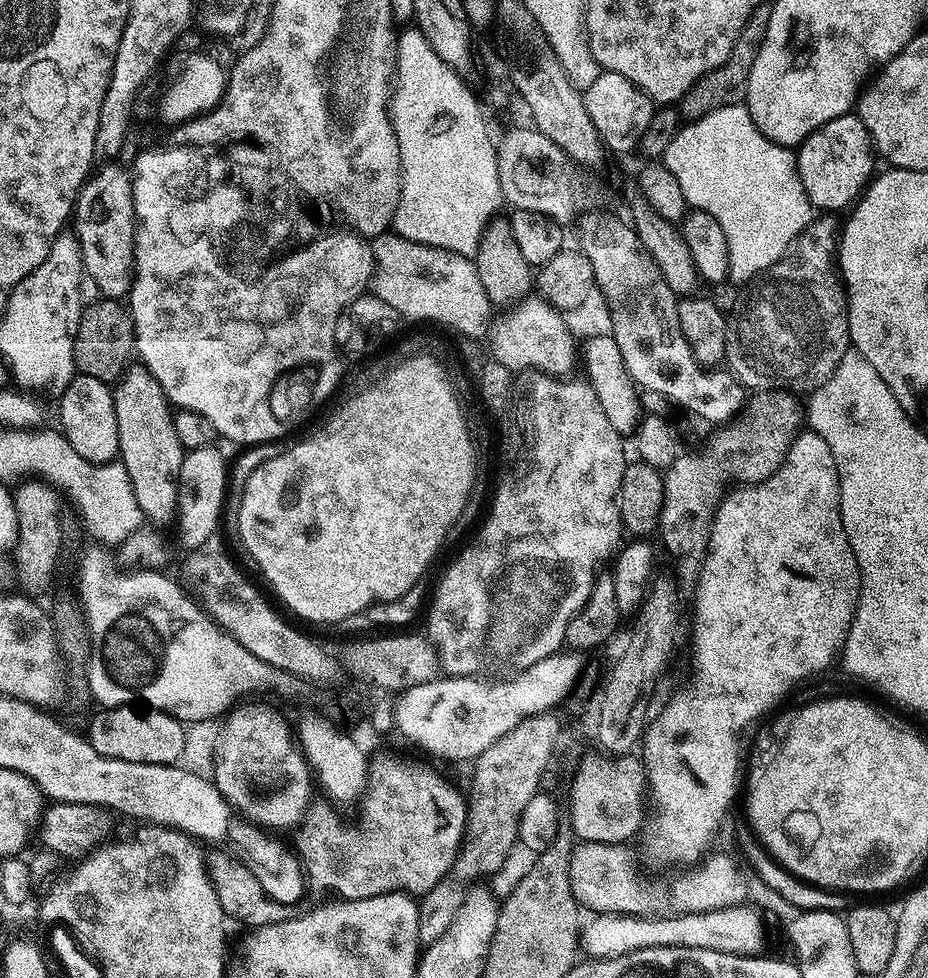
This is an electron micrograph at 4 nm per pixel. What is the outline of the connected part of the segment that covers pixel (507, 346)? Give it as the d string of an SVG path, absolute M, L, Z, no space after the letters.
M525 298L515 305L512 311L507 313L505 320L498 319L490 332L492 338L492 348L496 351L494 360L501 363L509 373L519 374L526 371L541 372L547 376L557 378L568 378L573 375L572 367L578 364L578 340L572 337L572 332L568 329L568 324L563 315L555 308L550 307L544 300L539 298Z

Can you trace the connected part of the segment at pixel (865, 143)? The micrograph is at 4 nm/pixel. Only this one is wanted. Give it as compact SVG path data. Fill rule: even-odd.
M859 115L839 116L810 133L798 146L796 169L802 178L802 186L806 190L808 201L812 204L813 209L823 210L828 214L835 213L835 208L845 207L844 209L847 209L873 179L872 156L874 160L872 139L864 123L860 121Z

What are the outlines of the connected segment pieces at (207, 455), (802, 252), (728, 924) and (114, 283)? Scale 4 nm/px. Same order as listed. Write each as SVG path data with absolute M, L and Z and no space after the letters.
M216 446L194 448L185 451L178 481L178 525L184 535L184 544L192 550L200 550L222 524L222 513L229 485L230 464L224 461Z
M828 214L821 215L813 219L812 223L802 230L802 234L788 249L787 254L778 262L774 262L774 266L770 266L766 272L759 272L753 280L747 281L743 285L744 288L740 292L740 297L736 300L732 312L727 313L728 333L726 334L726 364L733 376L744 385L745 389L755 390L760 394L769 392L784 392L791 394L811 394L817 388L828 381L834 374L834 370L838 370L838 366L842 362L842 358L850 350L850 341L848 338L848 293L844 290L844 281L840 278L838 271L838 224L832 221L833 217Z
M737 906L734 908L719 908L713 912L695 912L694 914L682 914L673 916L624 916L621 912L601 912L593 915L592 920L585 919L580 930L580 952L585 957L593 960L609 960L615 956L625 956L638 950L647 948L705 948L706 950L718 950L726 954L736 956L754 956L765 951L764 948L764 920L749 906Z
M106 162L106 165L100 167L100 165L89 175L87 183L84 184L83 189L79 194L79 198L76 200L76 205L73 208L72 222L74 229L73 233L80 244L81 253L81 265L85 270L85 273L92 278L96 288L101 297L104 298L124 298L127 297L131 287L131 273L132 273L132 258L133 258L133 234L135 232L135 212L133 210L133 192L132 192L132 179L131 175L120 166L116 165L116 162Z

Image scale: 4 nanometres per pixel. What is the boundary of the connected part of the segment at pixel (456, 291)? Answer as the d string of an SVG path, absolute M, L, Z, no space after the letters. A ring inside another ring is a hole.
M395 234L375 237L370 244L376 271L373 293L398 310L405 320L428 320L460 332L468 338L480 338L492 326L492 305L478 278L475 263L467 256L448 250L422 246Z

